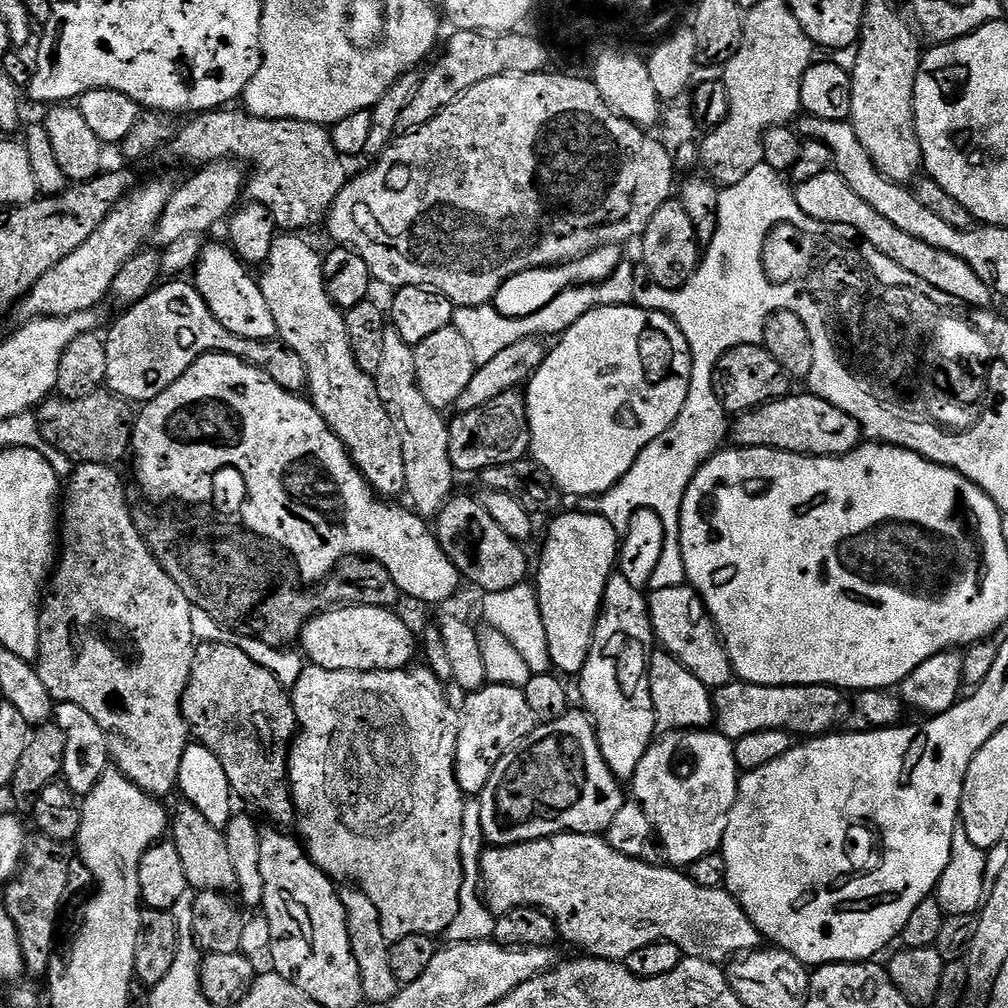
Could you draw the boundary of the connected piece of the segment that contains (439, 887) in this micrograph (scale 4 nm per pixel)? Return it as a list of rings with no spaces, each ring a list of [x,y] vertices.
[[[308,666],[290,690],[298,731],[288,753],[288,784],[292,787],[292,801],[296,807],[295,819],[298,824],[300,820],[299,839],[304,851],[327,876],[345,876],[348,879],[345,881],[361,888],[366,898],[370,898],[370,902],[378,906],[378,914],[382,918],[382,934],[386,934],[390,942],[406,938],[410,934],[436,938],[439,937],[439,932],[440,935],[447,933],[450,922],[454,922],[454,914],[458,914],[458,894],[462,894],[462,878],[466,871],[466,845],[462,842],[466,797],[458,786],[456,777],[456,743],[460,733],[461,713],[452,709],[452,704],[444,693],[445,685],[434,673],[427,666],[416,667],[407,670],[399,668],[393,672],[343,672]]]

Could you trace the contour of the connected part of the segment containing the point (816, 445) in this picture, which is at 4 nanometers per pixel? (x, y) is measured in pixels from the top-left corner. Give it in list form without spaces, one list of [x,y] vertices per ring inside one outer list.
[[[789,394],[749,412],[739,413],[731,421],[730,440],[737,448],[773,448],[779,452],[793,452],[803,456],[845,456],[848,452],[853,452],[860,447],[862,433],[858,422],[854,422],[850,414],[842,414],[838,406],[830,406],[830,402],[811,394],[805,394],[805,396]]]

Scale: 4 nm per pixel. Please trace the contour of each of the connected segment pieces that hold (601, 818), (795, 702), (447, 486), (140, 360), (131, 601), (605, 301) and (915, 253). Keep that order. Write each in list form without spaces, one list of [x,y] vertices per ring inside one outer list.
[[[570,710],[554,722],[541,723],[526,738],[522,738],[522,742],[513,746],[500,759],[498,766],[494,766],[490,782],[486,782],[484,791],[478,797],[485,841],[489,845],[505,848],[563,832],[607,833],[610,822],[614,822],[614,814],[618,814],[626,803],[626,792],[624,796],[620,788],[623,788],[621,781],[617,780],[610,766],[606,766],[606,758],[602,758],[591,716],[580,710]]]
[[[733,682],[715,689],[714,708],[718,713],[718,728],[729,740],[741,740],[746,734],[758,734],[758,730],[782,730],[800,738],[819,738],[831,733],[835,724],[843,725],[850,711],[850,700],[833,684],[791,684],[790,686],[762,686]]]
[[[388,327],[384,331],[382,338],[382,363],[374,374],[376,389],[386,406],[386,410],[392,419],[392,425],[398,430],[402,438],[402,462],[406,466],[406,482],[404,483],[404,492],[406,496],[412,499],[411,507],[419,515],[425,518],[435,518],[440,515],[445,504],[452,499],[458,473],[456,467],[450,460],[450,427],[447,419],[443,420],[441,409],[430,406],[426,398],[422,398],[422,390],[418,386],[418,378],[414,370],[414,348],[405,342],[402,334],[398,334],[393,327]]]
[[[172,278],[161,283],[142,302],[133,308],[125,308],[120,317],[112,324],[108,336],[104,340],[106,346],[106,388],[115,396],[129,402],[147,402],[158,398],[162,390],[166,390],[198,358],[211,352],[221,352],[227,356],[237,356],[247,364],[262,370],[278,386],[287,392],[303,393],[308,387],[308,371],[306,362],[294,354],[289,344],[277,338],[275,340],[255,340],[242,338],[238,334],[230,334],[218,318],[206,306],[202,294],[195,283],[188,284],[184,278]]]
[[[76,464],[71,476],[67,477],[68,489],[62,492],[62,547],[58,552],[58,563],[46,584],[46,591],[42,596],[40,609],[40,641],[34,667],[38,678],[42,678],[42,686],[52,695],[56,704],[73,704],[82,706],[98,726],[108,736],[108,751],[113,765],[130,782],[134,782],[142,791],[157,798],[165,798],[173,791],[177,791],[180,782],[180,767],[182,754],[190,743],[188,723],[180,713],[180,703],[190,678],[190,670],[194,662],[197,640],[190,622],[192,603],[178,590],[178,582],[162,570],[162,566],[148,549],[147,539],[136,529],[136,520],[132,517],[132,508],[128,505],[128,492],[124,489],[124,480],[116,473],[117,469],[111,464]]]
[[[622,262],[616,267],[614,274],[601,284],[582,284],[568,288],[558,294],[554,302],[549,302],[548,305],[542,306],[542,310],[529,316],[503,316],[492,304],[457,308],[452,316],[451,327],[456,328],[462,338],[466,338],[470,350],[474,350],[477,365],[485,364],[491,362],[501,350],[506,350],[506,346],[514,346],[514,342],[525,340],[528,336],[559,337],[567,328],[574,326],[578,318],[590,314],[590,310],[631,305],[634,301],[634,278],[637,275],[637,269],[632,269],[628,262]]]
[[[829,170],[818,174],[818,178],[810,178],[810,182],[796,184],[794,195],[796,204],[802,206],[802,211],[807,216],[818,222],[853,227],[858,230],[863,240],[870,242],[870,246],[878,250],[878,254],[886,254],[890,262],[898,262],[898,266],[902,266],[902,270],[910,270],[914,278],[930,282],[934,290],[950,294],[953,302],[961,300],[962,303],[969,304],[969,309],[972,310],[988,310],[993,307],[993,289],[989,288],[986,282],[982,282],[982,278],[978,278],[975,270],[966,266],[962,258],[954,258],[954,254],[946,254],[946,250],[938,250],[938,246],[929,246],[928,243],[922,242],[922,238],[913,238],[911,234],[898,230],[898,226],[893,226],[887,218],[882,218],[882,214],[878,214],[874,206],[862,202],[862,198],[858,198],[858,194],[854,194],[850,186],[846,186],[846,182],[836,171]]]

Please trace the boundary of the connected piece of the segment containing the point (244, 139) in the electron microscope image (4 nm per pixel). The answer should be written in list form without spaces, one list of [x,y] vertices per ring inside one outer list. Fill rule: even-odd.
[[[213,110],[191,117],[189,124],[181,123],[171,142],[170,151],[180,160],[189,160],[192,166],[213,164],[216,160],[243,162],[250,171],[246,176],[246,196],[251,203],[266,206],[274,218],[277,229],[304,230],[315,224],[325,223],[332,204],[338,194],[348,184],[350,171],[345,157],[340,155],[332,141],[332,133],[323,124],[302,120],[271,120],[250,116],[243,110]]]

